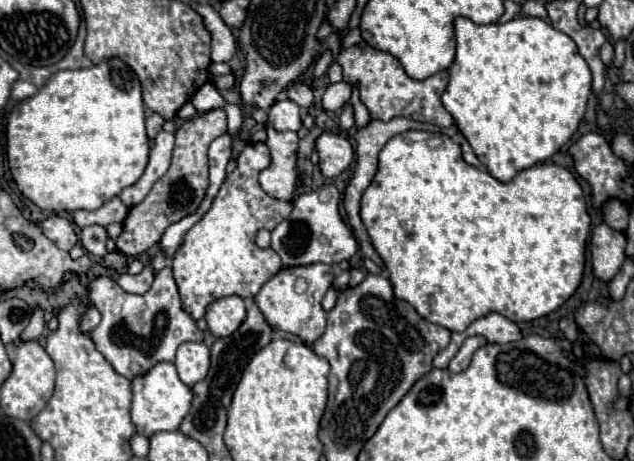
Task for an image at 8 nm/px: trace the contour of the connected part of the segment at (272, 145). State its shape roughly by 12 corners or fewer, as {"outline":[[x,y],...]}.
{"outline":[[245,108],[267,128],[271,164],[261,170],[261,188],[291,200],[297,178],[297,134],[275,132],[265,110]]}

